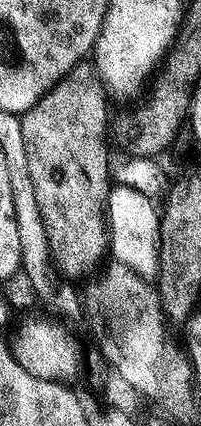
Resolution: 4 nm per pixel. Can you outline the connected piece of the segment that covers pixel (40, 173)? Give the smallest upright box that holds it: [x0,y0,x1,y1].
[20,61,112,279]

